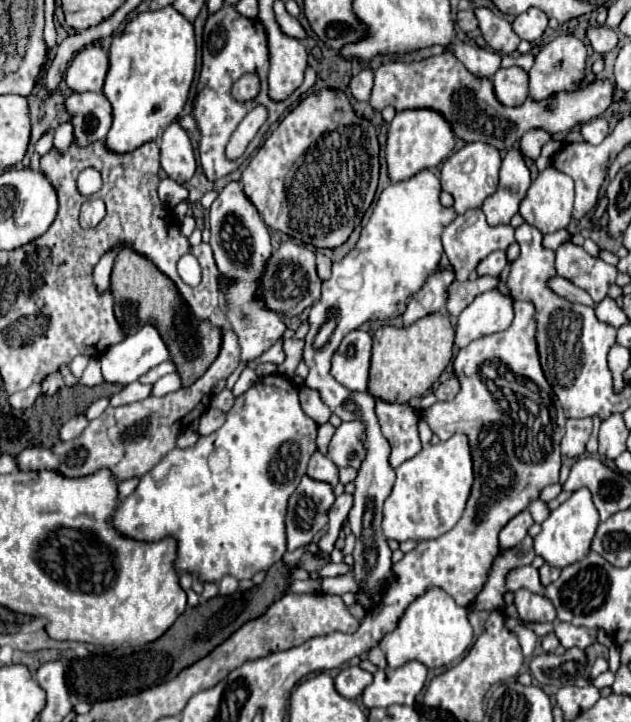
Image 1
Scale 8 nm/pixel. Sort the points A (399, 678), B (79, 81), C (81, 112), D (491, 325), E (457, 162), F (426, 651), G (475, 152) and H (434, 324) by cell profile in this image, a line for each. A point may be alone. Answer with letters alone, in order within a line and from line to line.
A
B
C
D
E G
F
H

